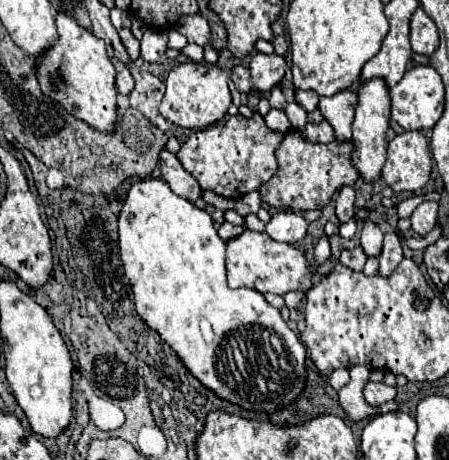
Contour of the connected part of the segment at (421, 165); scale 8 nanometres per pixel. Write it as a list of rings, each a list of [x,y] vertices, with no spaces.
[[[421,132],[397,134],[387,146],[387,162],[381,178],[395,192],[417,192],[431,176],[433,160],[427,138]]]

